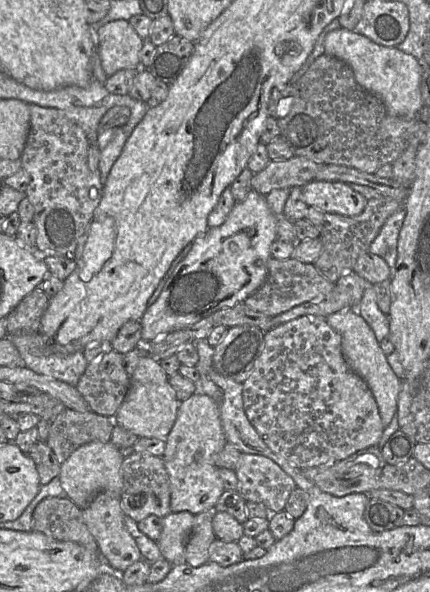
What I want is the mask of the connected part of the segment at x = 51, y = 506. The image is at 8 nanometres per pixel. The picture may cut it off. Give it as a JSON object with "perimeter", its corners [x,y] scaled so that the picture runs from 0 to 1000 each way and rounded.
{"perimeter":[[[114,840],[84,855],[77,865],[77,897],[135,914],[172,916],[214,934],[228,922],[202,892],[188,858],[156,840]]]}

